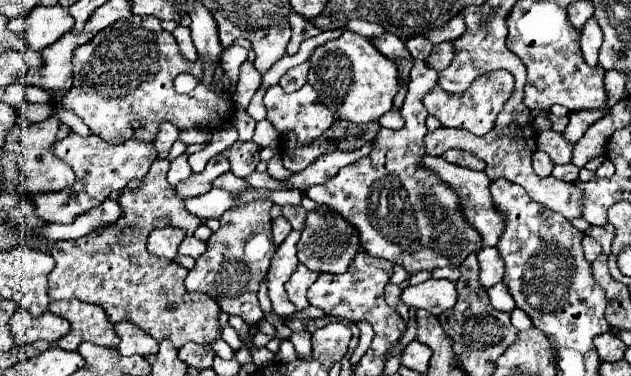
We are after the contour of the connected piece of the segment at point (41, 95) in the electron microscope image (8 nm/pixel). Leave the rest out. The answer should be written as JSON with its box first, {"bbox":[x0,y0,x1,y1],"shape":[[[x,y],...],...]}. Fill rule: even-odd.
{"bbox":[25,86,49,102],"shape":[[[25,86],[25,100],[27,102],[49,102],[49,94],[37,86]]]}

